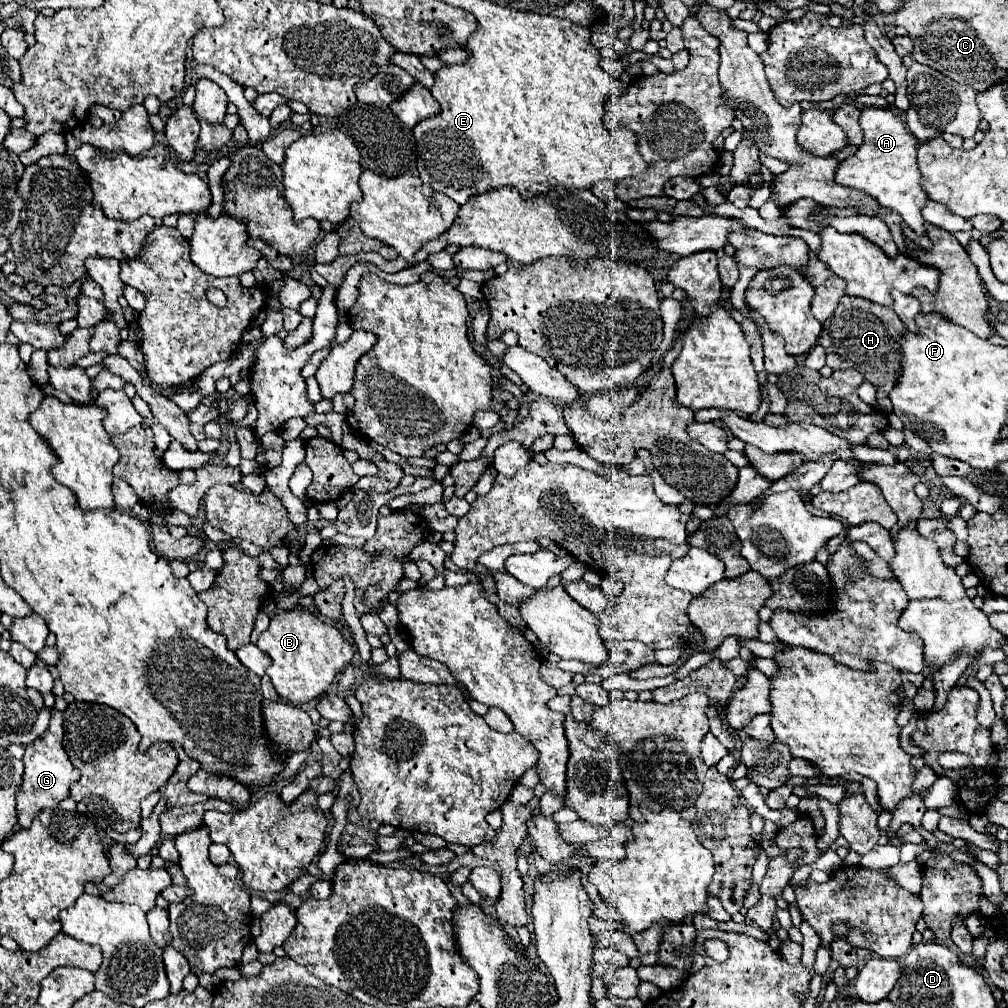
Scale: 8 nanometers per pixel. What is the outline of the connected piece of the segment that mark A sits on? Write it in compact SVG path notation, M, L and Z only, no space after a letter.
M865 106L861 108L859 124L863 128L863 144L857 148L857 154L839 164L835 172L835 182L871 194L881 206L899 212L911 230L915 230L917 234L925 234L921 208L927 202L927 194L919 186L915 138L911 136L911 132L907 132L901 118L891 110Z

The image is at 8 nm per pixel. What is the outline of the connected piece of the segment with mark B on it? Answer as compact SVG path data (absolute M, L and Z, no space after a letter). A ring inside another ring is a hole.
M303 608L275 614L269 622L269 628L259 636L257 646L273 658L267 674L271 676L279 698L295 706L317 700L323 692L327 692L337 674L351 662L355 654L353 644L347 642L337 628Z

